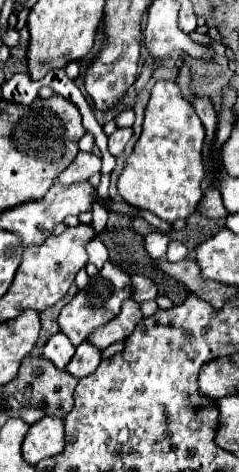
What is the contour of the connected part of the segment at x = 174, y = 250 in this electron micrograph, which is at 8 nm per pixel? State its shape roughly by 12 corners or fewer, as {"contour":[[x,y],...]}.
{"contour":[[170,242],[166,260],[178,262],[188,256],[182,242]]}

